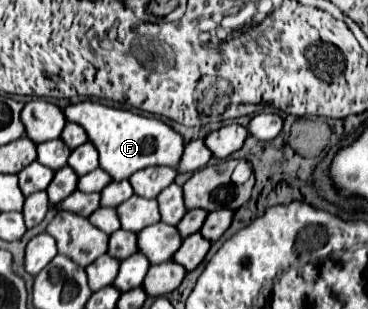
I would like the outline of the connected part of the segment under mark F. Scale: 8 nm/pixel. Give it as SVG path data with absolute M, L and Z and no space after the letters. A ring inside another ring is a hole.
M82 101L76 105L68 105L64 109L68 121L74 121L84 127L90 141L96 145L100 153L100 167L112 175L114 181L128 179L132 173L152 167L152 165L168 165L178 167L180 155L184 153L184 139L170 125L156 117L138 115L126 109L106 107L94 101Z

